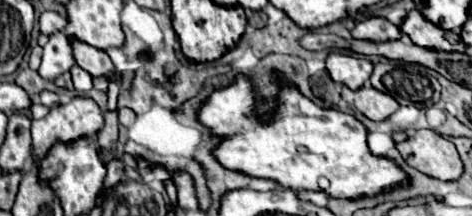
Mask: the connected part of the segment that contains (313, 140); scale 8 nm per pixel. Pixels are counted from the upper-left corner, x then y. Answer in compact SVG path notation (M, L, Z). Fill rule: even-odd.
M273 71L277 83L277 105L271 113L255 115L257 87L243 73L227 87L209 93L207 101L197 109L197 119L219 137L213 149L215 159L231 171L249 177L261 177L279 183L281 187L321 191L319 177L329 179L329 193L335 199L361 199L379 193L389 193L395 187L411 185L409 175L389 157L377 157L369 151L367 129L353 115L333 108L319 107L309 101L297 85L283 79Z

